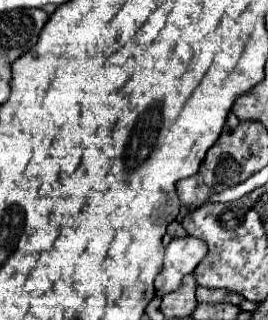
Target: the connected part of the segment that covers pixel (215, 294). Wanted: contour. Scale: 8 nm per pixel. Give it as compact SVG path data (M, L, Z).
M197 288L197 300L199 302L231 302L241 304L245 298L239 298L239 294L231 294L227 290L211 290L211 288Z

